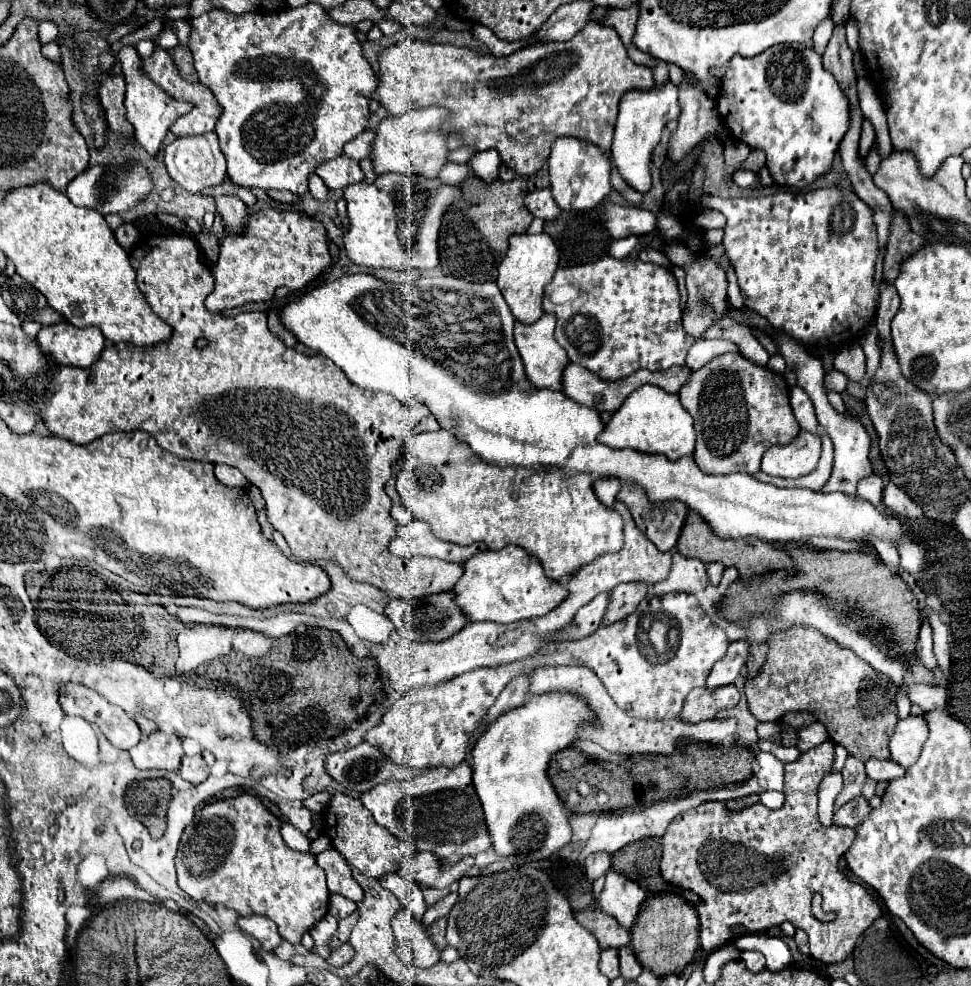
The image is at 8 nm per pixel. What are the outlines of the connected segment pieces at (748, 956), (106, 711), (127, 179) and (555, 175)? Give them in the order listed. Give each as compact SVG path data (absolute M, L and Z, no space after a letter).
M745 950L741 952L741 960L751 968L751 970L759 970L765 968L765 956L757 950Z
M67 682L67 684L61 684L61 686L59 686L59 692L61 692L61 694L59 694L59 704L61 704L61 708L63 708L65 714L83 716L83 718L87 718L89 722L97 724L97 726L103 730L103 734L105 734L115 746L119 746L121 750L129 750L129 748L133 748L133 746L141 740L141 730L139 730L139 726L135 724L135 720L129 718L123 708L111 704L111 702L105 700L101 694L97 694L95 690L83 686L83 684L79 684L79 682Z
M129 160L123 166L101 166L101 164L91 166L67 186L67 196L75 206L97 210L103 216L107 216L107 214L123 214L127 210L133 210L151 192L153 192L151 172L139 160Z
M557 138L551 146L549 154L549 178L551 178L551 192L555 202L561 210L589 210L597 206L609 192L609 160L605 158L599 146L591 142L583 142L579 138Z

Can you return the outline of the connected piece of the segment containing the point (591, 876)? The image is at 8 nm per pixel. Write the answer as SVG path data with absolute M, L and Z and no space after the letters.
M597 852L589 855L585 860L585 874L592 883L605 872L611 870L611 860L613 856L609 852Z

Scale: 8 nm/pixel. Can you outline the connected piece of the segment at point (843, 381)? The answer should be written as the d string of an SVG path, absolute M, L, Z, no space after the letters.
M837 370L829 372L827 378L825 378L827 390L835 390L835 392L845 392L845 390L847 390L847 382L849 382L849 378L843 376L843 374L837 372Z

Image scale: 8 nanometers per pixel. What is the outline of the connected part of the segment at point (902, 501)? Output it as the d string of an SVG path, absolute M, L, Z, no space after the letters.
M889 482L883 490L883 504L889 510L893 510L905 518L919 518L921 516L921 508L901 488L897 488L893 482Z

